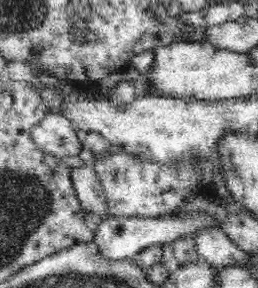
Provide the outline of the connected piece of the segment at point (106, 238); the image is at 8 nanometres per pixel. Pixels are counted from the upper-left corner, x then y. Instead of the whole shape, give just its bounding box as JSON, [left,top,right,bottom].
[94,214,218,262]

